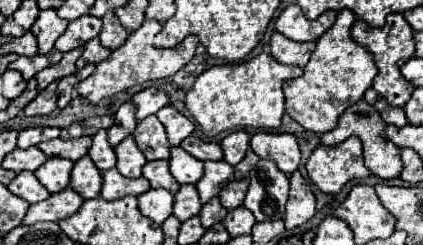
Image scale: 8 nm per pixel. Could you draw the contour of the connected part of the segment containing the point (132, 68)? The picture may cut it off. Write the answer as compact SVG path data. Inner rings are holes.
M145 21L139 29L129 33L127 41L119 49L115 49L105 61L97 63L95 73L77 85L79 95L83 99L87 99L89 103L99 103L101 99L127 91L133 85L141 85L145 81L153 81L153 79L165 79L165 77L175 75L179 69L183 69L195 57L199 39L195 35L189 35L189 37L185 37L183 43L179 43L173 49L159 49L159 47L153 47L153 37L159 31L161 31L159 21Z

